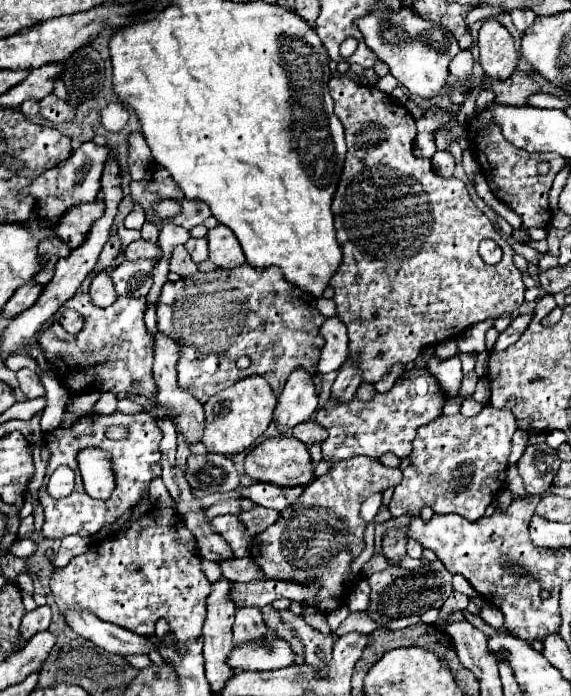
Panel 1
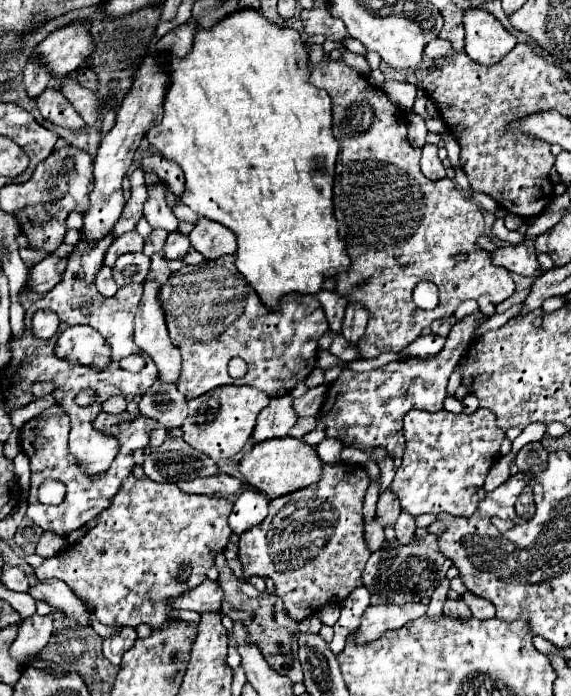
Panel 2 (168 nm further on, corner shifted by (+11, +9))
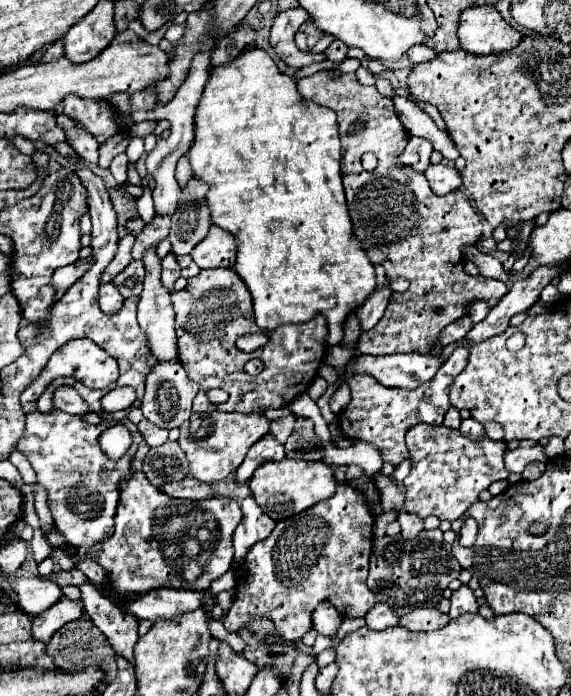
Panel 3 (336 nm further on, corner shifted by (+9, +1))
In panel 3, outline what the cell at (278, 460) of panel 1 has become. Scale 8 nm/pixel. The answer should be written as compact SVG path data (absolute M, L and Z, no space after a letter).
M283 459L279 463L261 465L251 477L249 487L263 513L273 517L273 521L281 521L309 509L311 505L317 505L319 501L325 501L327 497L333 497L337 489L337 481L333 469L323 461Z

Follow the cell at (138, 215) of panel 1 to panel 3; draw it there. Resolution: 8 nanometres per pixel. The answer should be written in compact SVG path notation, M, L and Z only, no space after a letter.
M132 137L125 151L128 156L129 163L136 163L140 156L145 152L144 140L139 137Z

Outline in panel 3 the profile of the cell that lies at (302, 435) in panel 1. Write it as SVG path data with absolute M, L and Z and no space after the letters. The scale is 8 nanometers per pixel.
M297 417L295 429L285 443L287 459L295 459L301 453L315 455L315 453L321 453L321 451L323 451L323 443L313 431L313 421L307 419L307 417Z

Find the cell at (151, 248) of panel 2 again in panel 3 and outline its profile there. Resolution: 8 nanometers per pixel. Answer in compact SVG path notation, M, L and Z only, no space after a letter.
M153 217L153 221L147 223L141 233L135 235L135 245L131 251L133 259L141 259L149 247L157 245L167 235L169 235L169 217Z

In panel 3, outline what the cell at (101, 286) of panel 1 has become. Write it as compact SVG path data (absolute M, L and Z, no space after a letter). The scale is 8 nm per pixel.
M113 283L101 285L99 307L103 309L103 313L117 313L123 307L123 303L125 303L125 299L121 297L121 293L117 291L117 287Z

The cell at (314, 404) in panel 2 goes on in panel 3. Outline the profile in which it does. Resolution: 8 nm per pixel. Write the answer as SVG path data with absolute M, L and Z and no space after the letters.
M287 415L287 417L281 417L281 419L271 421L269 433L271 433L279 443L285 443L287 437L291 435L291 431L293 431L293 425L295 425L295 415Z

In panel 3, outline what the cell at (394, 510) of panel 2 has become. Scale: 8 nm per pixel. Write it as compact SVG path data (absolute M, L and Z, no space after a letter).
M381 471L373 477L373 483L379 489L379 497L381 497L383 511L391 511L391 509L401 511L403 509L403 503L405 503L403 483L395 481L393 477L385 477Z

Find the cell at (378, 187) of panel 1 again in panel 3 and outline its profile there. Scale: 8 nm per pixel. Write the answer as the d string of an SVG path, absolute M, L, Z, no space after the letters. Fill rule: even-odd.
M327 71L315 73L311 77L303 77L297 81L297 91L303 99L309 99L317 105L329 107L337 113L339 121L339 133L341 133L341 145L343 145L343 157L341 157L341 173L343 173L343 185L349 205L349 215L353 219L355 237L361 245L365 245L365 251L373 263L381 263L391 279L405 277L411 281L411 287L405 293L393 293L385 315L381 321L371 329L361 333L357 341L357 351L363 355L393 355L393 353L429 353L435 343L439 341L439 333L449 323L461 319L469 307L483 299L489 301L491 297L501 299L507 293L507 285L497 279L489 277L471 277L463 271L463 247L473 245L483 235L483 223L481 217L475 213L475 209L469 203L467 193L463 189L451 191L445 197L437 197L425 179L423 173L417 173L413 169L397 167L397 157L403 153L409 133L403 129L399 117L393 109L393 99L387 95L381 95L377 87L365 87L355 79L355 73L343 73L337 79L331 79ZM363 153L375 153L379 159L379 165L375 171L367 173L361 167L361 155Z

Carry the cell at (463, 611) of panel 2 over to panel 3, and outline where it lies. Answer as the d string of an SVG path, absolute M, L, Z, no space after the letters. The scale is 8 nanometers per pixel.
M461 585L457 591L451 595L451 611L449 617L457 619L463 613L475 613L479 609L475 593L469 589L469 585Z

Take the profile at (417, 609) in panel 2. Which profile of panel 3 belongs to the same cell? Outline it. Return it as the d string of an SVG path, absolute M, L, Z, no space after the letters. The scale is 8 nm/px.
M415 609L413 613L401 617L403 627L407 627L409 631L435 631L443 625L447 625L451 619L447 613L441 613L439 609Z

